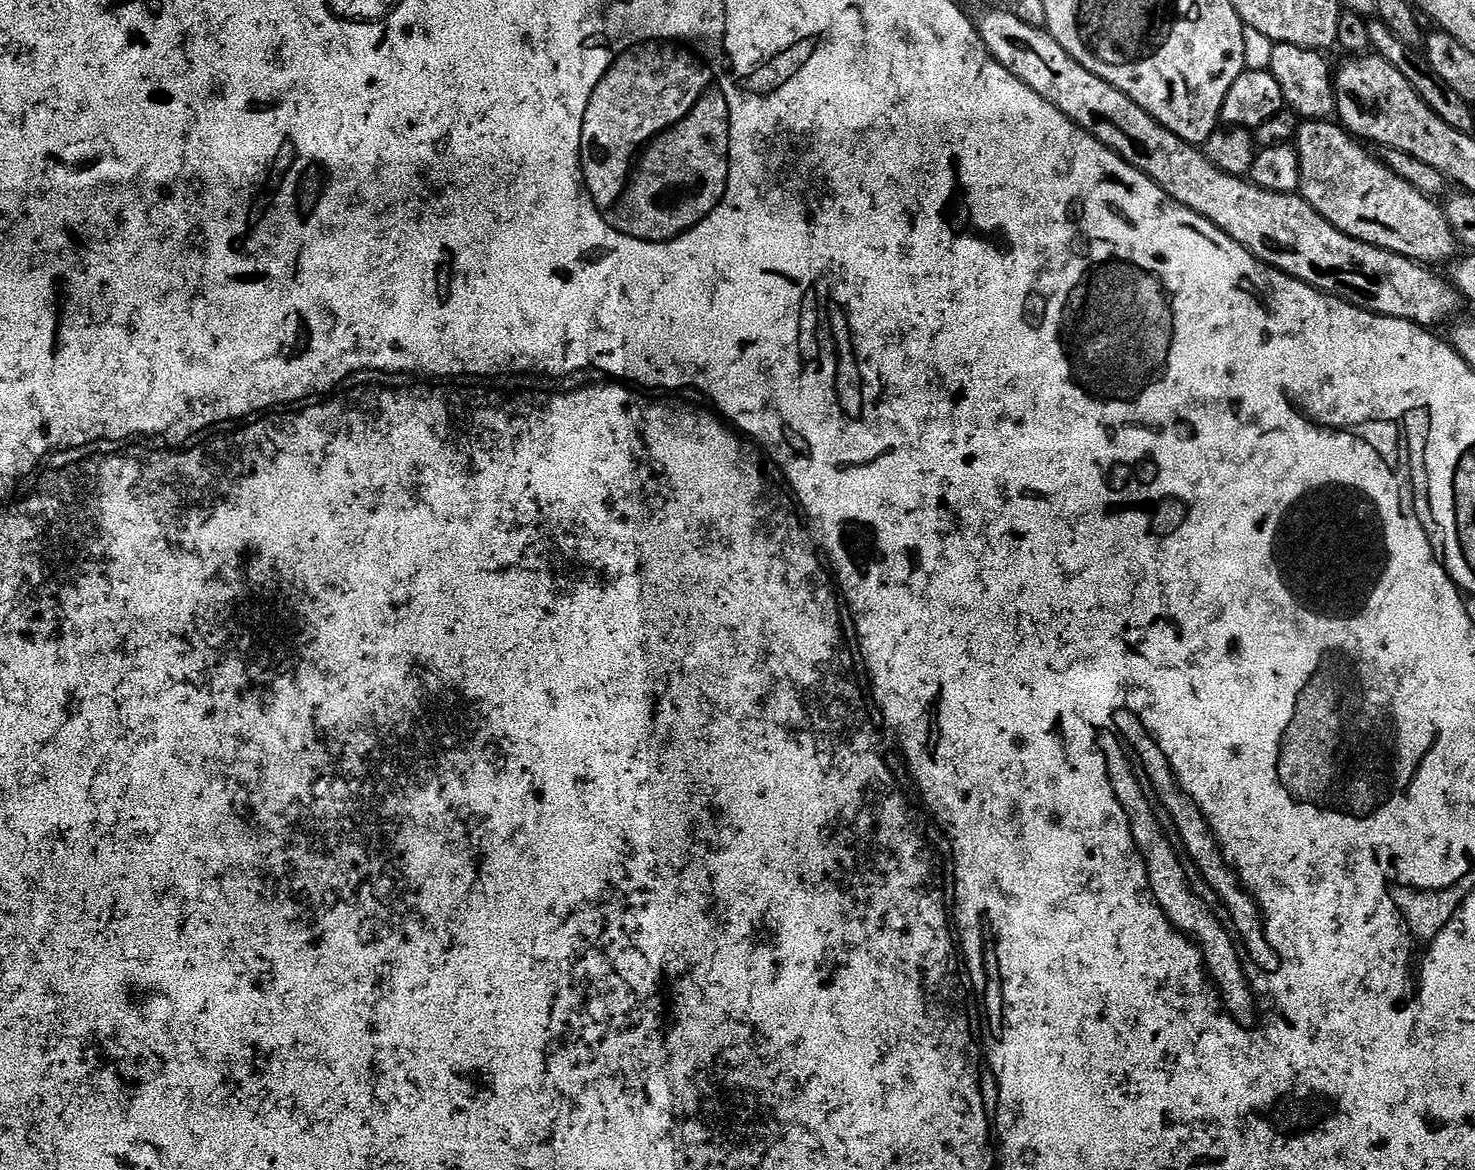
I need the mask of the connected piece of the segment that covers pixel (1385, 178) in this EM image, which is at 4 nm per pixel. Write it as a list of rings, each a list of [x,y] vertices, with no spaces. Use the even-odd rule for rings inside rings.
[[[1312,122],[1298,132],[1298,159],[1302,188],[1311,208],[1319,210],[1334,227],[1363,244],[1396,253],[1425,266],[1449,263],[1454,257],[1456,239],[1448,224],[1447,213],[1431,197],[1413,188],[1406,180],[1367,154],[1363,143],[1357,142],[1336,122]]]

